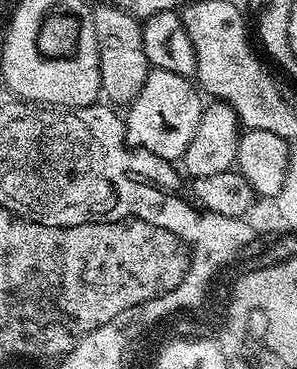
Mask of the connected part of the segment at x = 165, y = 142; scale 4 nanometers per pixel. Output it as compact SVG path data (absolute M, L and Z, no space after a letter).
M153 68L147 74L147 82L143 82L143 90L139 90L132 104L128 105L126 112L129 113L123 116L130 145L170 162L180 161L187 146L191 146L191 138L195 138L195 130L199 130L203 111L201 99L202 93L190 77L171 74L171 70Z

